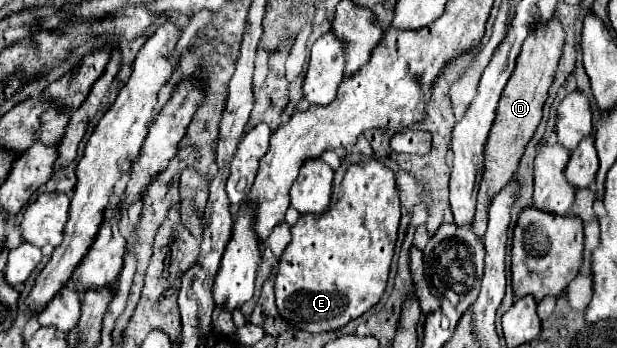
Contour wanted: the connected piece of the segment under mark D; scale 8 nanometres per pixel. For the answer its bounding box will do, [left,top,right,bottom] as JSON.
[472,19,564,239]

